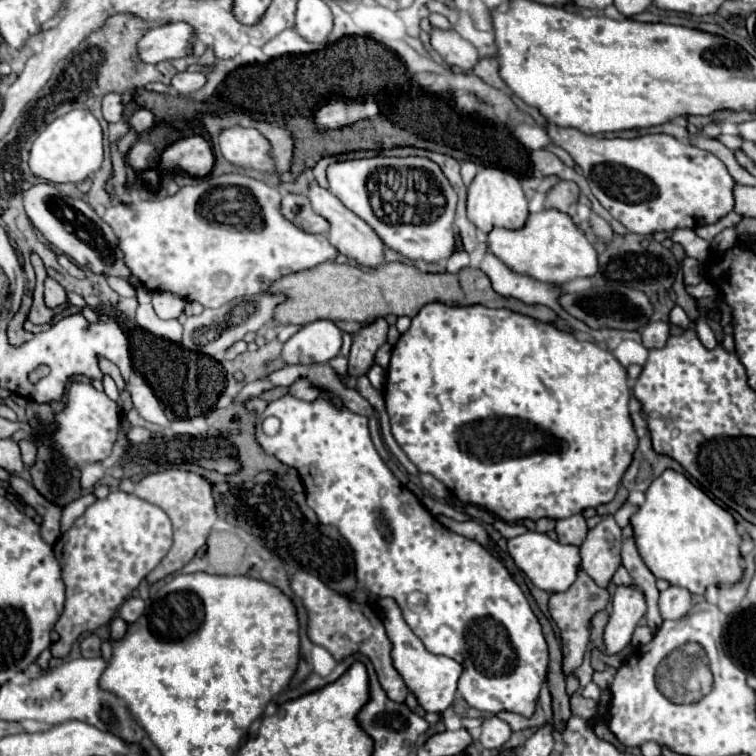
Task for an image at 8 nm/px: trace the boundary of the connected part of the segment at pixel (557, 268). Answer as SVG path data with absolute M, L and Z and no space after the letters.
M557 209L529 213L529 219L521 229L491 229L487 233L487 247L511 271L537 279L541 283L563 285L575 277L591 277L597 273L597 251L593 243L571 221L569 215Z

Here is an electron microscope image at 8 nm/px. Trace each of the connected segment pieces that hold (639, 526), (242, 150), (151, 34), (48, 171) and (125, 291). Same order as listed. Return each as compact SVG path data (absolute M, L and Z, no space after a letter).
M667 469L649 489L645 491L645 503L631 517L635 541L641 559L657 579L665 579L671 585L685 587L693 595L703 595L709 585L735 585L743 579L745 569L741 567L741 537L735 527L735 519L729 511L719 507L699 487L695 487L683 473Z
M229 129L221 133L221 151L227 161L241 167L251 167L257 171L273 173L275 165L269 157L269 141L255 129Z
M169 23L149 29L139 41L139 57L145 63L171 61L193 53L195 29L189 23Z
M69 111L67 115L49 123L31 147L29 169L35 177L47 183L81 183L103 161L103 131L89 111Z
M107 277L107 283L121 297L137 297L137 291L135 291L135 287L129 281L121 281L119 277Z

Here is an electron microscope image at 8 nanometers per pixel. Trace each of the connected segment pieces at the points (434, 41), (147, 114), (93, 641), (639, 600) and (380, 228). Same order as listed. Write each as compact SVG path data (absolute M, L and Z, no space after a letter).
M433 27L429 33L429 41L431 41L431 47L445 59L447 65L471 69L479 59L477 49L469 41L465 41L455 29Z
M139 109L133 113L133 117L129 119L129 125L137 131L137 133L143 133L147 129L151 129L155 125L155 113L149 111L149 109Z
M89 635L81 641L83 657L101 657L101 639L97 635Z
M621 585L613 595L613 615L609 617L605 629L607 653L619 653L629 645L631 633L637 627L639 619L645 615L645 595L637 587Z
M363 157L327 167L329 191L383 239L389 249L417 261L441 261L455 251L453 217L457 193L441 167L427 157Z

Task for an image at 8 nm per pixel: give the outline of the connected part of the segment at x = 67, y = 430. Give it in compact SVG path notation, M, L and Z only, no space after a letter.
M71 383L67 389L67 407L55 417L59 421L55 443L69 465L77 465L77 461L103 461L109 457L119 433L119 409L105 393L97 391L93 385Z

